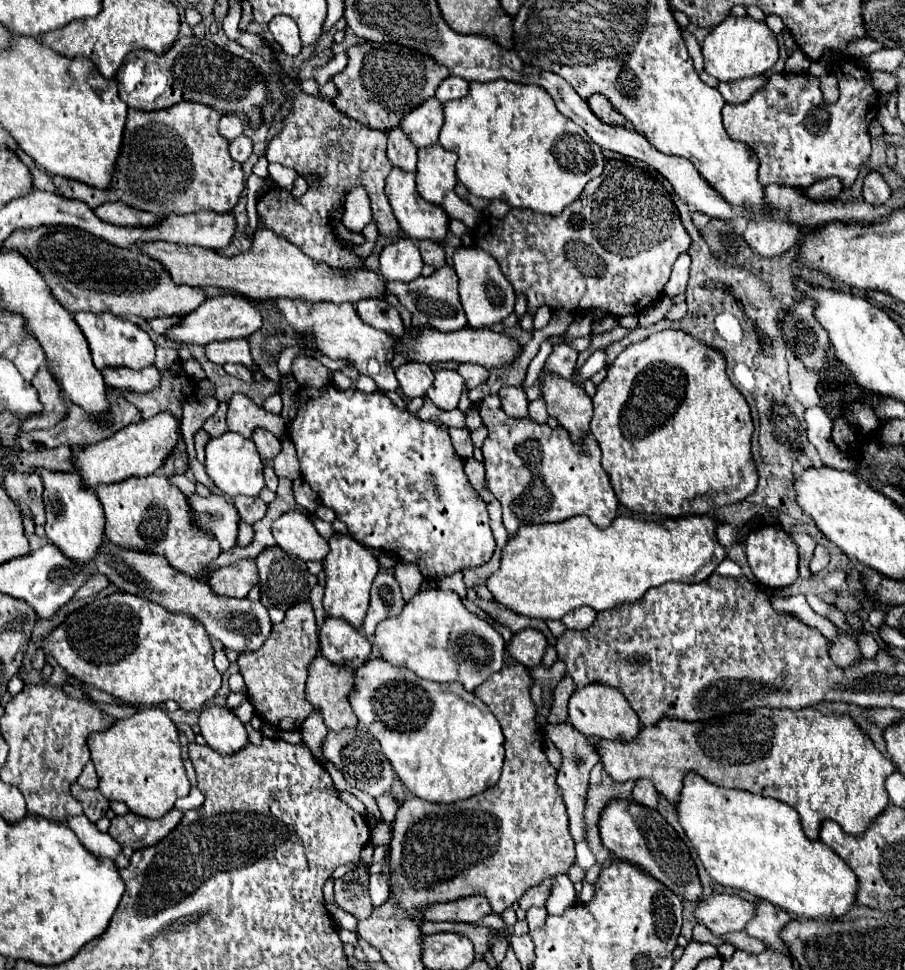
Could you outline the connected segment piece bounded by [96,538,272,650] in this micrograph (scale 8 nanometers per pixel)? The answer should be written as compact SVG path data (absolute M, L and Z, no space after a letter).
M104 538L96 558L96 568L122 592L130 592L154 600L156 604L164 606L170 612L186 612L194 616L194 620L204 624L206 632L212 638L218 638L226 650L260 648L272 630L268 610L262 606L262 602L252 602L248 598L236 600L236 598L220 596L212 592L206 580L192 580L190 576L176 572L164 556L116 548L116 544L110 544Z

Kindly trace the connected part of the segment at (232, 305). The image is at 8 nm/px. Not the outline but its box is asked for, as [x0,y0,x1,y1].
[166,294,264,346]

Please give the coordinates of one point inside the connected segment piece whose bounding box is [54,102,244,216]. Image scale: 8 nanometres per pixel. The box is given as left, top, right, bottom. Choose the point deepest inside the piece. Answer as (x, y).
(174, 161)

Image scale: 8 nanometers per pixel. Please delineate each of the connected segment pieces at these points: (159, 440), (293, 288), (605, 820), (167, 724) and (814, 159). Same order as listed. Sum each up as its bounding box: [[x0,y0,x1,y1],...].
[[72,412,178,488],[136,228,384,304],[598,798,702,902],[88,708,190,818],[722,60,878,188]]

